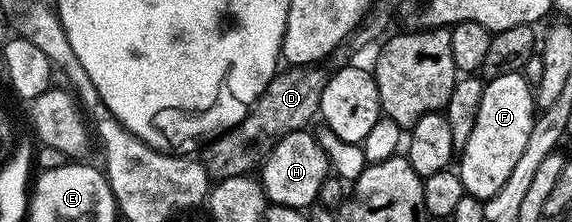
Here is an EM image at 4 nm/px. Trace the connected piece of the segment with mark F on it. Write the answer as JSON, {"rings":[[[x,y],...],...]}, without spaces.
{"rings":[[[513,73],[489,78],[483,84],[476,127],[472,127],[472,135],[456,165],[458,177],[471,197],[487,199],[496,195],[515,170],[520,155],[524,155],[536,118],[536,93],[524,78],[522,73]]]}

